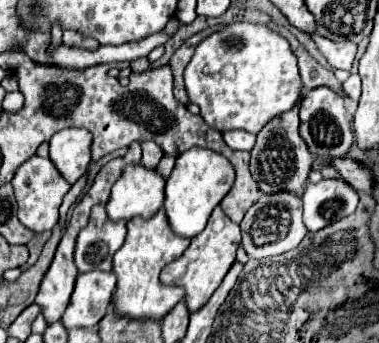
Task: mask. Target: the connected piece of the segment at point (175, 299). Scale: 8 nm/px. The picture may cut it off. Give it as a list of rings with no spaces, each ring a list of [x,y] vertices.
[[[159,209],[159,213],[155,213],[149,219],[143,217],[129,219],[125,243],[113,257],[113,273],[117,275],[117,289],[113,293],[111,307],[117,313],[127,315],[135,321],[147,321],[147,319],[161,321],[183,299],[185,291],[181,291],[181,287],[163,285],[159,281],[159,273],[167,263],[181,257],[189,247],[189,243],[191,243],[189,239],[177,237],[171,231],[165,209]]]

